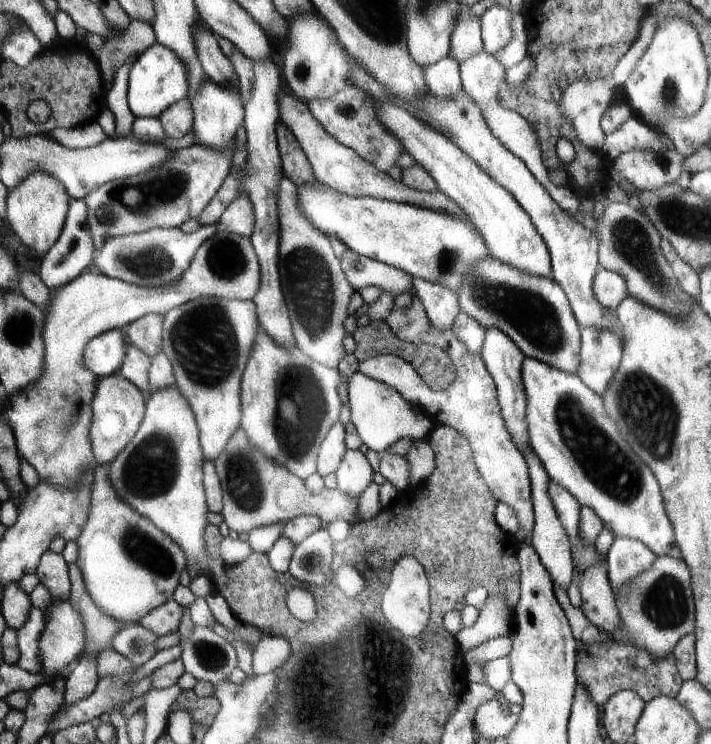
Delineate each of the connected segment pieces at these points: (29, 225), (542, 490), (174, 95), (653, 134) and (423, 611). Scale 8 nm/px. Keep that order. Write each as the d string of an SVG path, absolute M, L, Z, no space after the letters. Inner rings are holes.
M38 173L28 178L16 190L11 190L8 197L9 221L12 232L16 232L27 246L38 254L46 255L55 248L63 237L67 218L71 209L72 196L67 186L48 173Z
M534 452L524 455L531 484L531 493L533 498L533 513L534 513L534 526L528 544L532 545L539 555L539 559L545 567L547 567L548 574L554 580L555 584L562 587L564 590L570 586L575 576L575 562L571 555L571 544L555 509L554 503L549 495L549 484L551 478L543 467L542 461L535 455Z
M156 42L133 62L128 78L127 102L135 118L157 119L189 92L190 72L187 64L172 49Z
M630 117L618 130L605 136L600 150L613 162L622 153L630 151L660 151L668 149L660 142L660 136L654 128L647 126L642 120Z
M413 556L402 557L394 564L392 580L382 594L382 612L390 626L398 630L403 638L418 638L425 629L431 614L431 586L422 564Z

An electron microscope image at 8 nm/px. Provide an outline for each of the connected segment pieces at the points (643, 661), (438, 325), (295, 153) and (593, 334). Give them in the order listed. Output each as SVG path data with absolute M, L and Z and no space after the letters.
M613 640L584 645L585 651L577 653L575 673L582 685L598 706L605 705L614 694L623 690L633 690L647 703L654 697L677 698L682 688L683 677L679 673L674 653L667 657L655 657L648 649L630 643Z
M413 278L412 292L426 307L433 327L439 331L452 328L455 316L461 311L456 293L421 278Z
M280 120L276 124L275 131L282 168L286 177L294 184L300 185L313 179L315 175L312 166L295 136Z
M603 327L582 328L580 358L577 376L603 398L622 364L622 336Z

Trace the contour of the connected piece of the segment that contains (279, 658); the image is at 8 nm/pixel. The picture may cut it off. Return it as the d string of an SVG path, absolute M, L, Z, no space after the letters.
M263 635L253 650L253 674L279 672L280 666L287 661L290 653L291 646L285 638Z

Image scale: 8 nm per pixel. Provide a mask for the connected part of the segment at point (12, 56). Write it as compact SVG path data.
M21 20L6 39L1 60L8 58L19 68L29 68L47 50L27 22Z

